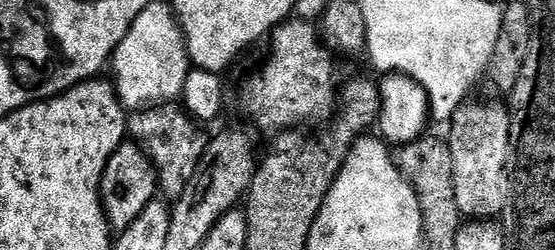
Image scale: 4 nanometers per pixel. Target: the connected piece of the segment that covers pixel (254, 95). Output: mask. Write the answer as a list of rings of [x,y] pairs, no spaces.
[[[287,20],[273,30],[269,42],[274,49],[274,58],[268,59],[263,64],[262,71],[247,80],[246,87],[242,90],[243,112],[260,129],[267,130],[270,136],[277,136],[283,130],[295,129],[302,124],[298,122],[329,123],[335,117],[336,107],[340,102],[340,81],[338,82],[338,66],[334,63],[335,55],[323,41],[319,27],[310,20]]]

